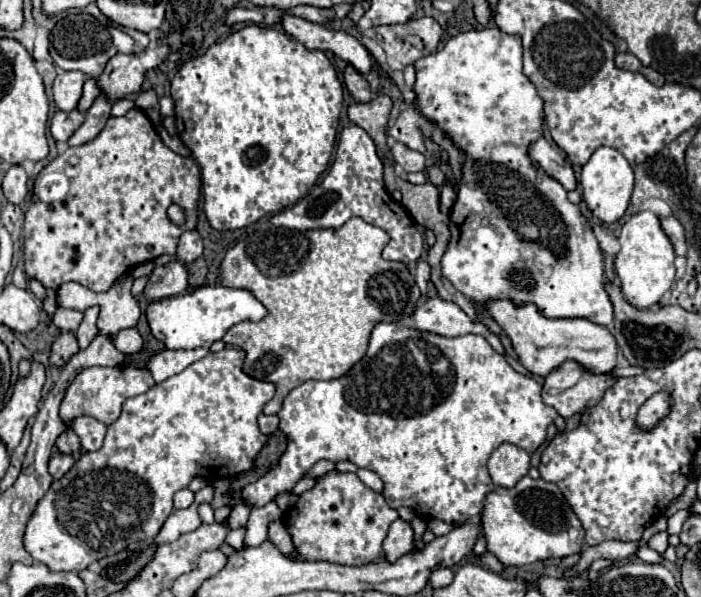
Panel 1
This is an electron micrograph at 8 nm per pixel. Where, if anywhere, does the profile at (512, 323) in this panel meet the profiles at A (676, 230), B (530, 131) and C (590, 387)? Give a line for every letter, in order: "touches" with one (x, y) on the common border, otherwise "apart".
A: apart
B: touches (543, 314)
C: touches (578, 365)

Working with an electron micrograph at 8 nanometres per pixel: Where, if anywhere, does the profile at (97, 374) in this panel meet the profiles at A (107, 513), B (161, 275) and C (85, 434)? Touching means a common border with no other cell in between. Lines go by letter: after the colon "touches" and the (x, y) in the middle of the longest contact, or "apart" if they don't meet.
A: touches (128, 398)
B: apart
C: touches (75, 431)

